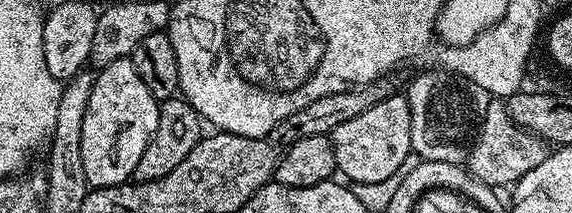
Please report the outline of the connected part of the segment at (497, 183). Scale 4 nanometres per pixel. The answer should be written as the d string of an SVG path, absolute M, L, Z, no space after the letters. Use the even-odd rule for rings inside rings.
M489 102L488 108L479 120L479 127L476 144L472 143L467 152L466 170L478 181L492 188L503 189L504 186L507 188L509 185L514 185L523 175L530 173L530 169L542 165L542 161L546 161L550 153L549 144L545 143L539 135L525 131L509 117L507 106L503 102Z

